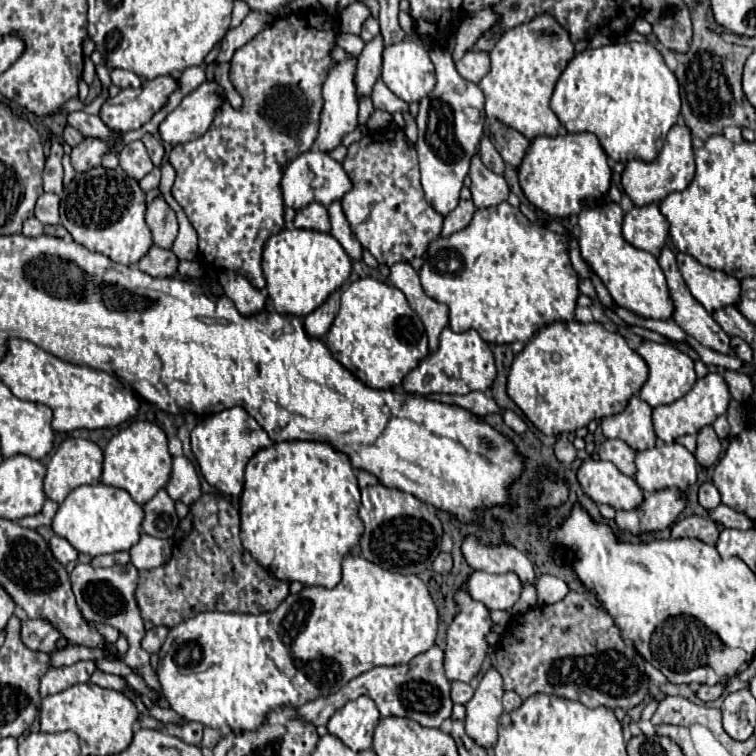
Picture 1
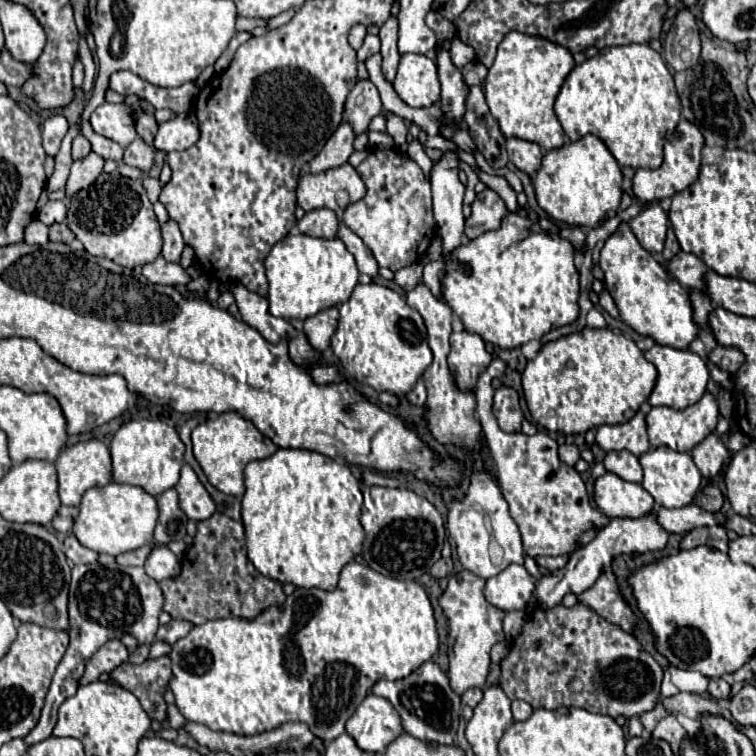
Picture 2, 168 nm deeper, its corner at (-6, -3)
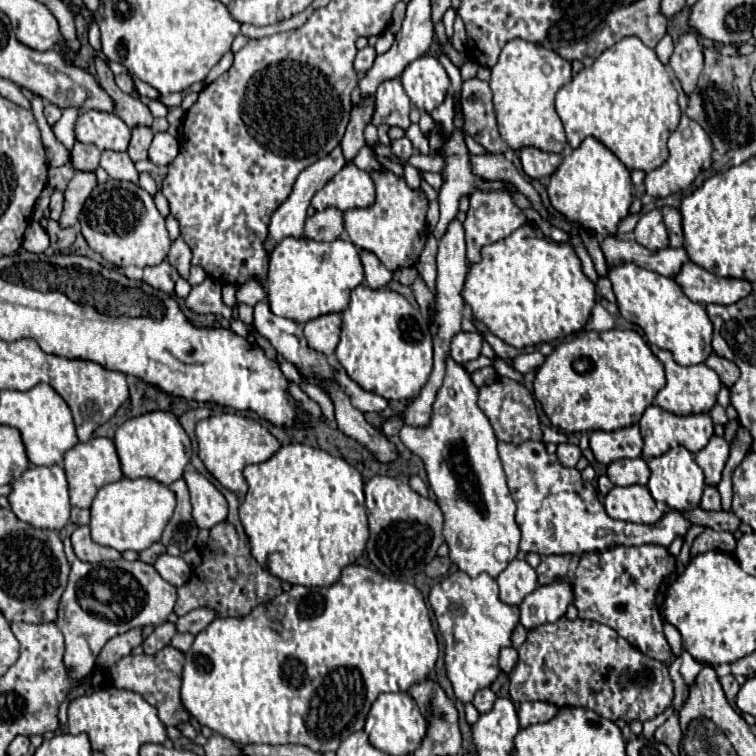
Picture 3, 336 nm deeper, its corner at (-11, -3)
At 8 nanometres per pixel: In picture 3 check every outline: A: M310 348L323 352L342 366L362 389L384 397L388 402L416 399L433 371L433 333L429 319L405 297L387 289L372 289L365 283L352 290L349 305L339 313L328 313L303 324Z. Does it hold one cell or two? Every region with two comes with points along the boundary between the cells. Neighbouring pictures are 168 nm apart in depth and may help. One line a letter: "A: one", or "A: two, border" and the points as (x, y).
A: two, border (341, 314), (339, 340), (334, 349), (335, 361)

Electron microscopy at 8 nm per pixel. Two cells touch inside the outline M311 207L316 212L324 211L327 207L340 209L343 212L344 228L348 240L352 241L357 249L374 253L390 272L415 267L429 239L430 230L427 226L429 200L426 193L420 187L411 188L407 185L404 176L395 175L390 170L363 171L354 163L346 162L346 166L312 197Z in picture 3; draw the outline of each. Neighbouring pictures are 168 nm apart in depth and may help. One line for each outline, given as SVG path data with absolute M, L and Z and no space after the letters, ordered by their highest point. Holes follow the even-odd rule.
M352 162L338 171L311 199L316 212L327 207L336 207L342 212L347 209L370 207L375 200L375 186L369 171L363 171Z
M390 170L370 171L369 175L375 186L374 204L370 207L347 209L346 212L343 212L346 237L356 245L357 249L374 253L390 272L415 267L430 234L427 226L428 197L423 189L411 188L407 185L404 176L395 175Z

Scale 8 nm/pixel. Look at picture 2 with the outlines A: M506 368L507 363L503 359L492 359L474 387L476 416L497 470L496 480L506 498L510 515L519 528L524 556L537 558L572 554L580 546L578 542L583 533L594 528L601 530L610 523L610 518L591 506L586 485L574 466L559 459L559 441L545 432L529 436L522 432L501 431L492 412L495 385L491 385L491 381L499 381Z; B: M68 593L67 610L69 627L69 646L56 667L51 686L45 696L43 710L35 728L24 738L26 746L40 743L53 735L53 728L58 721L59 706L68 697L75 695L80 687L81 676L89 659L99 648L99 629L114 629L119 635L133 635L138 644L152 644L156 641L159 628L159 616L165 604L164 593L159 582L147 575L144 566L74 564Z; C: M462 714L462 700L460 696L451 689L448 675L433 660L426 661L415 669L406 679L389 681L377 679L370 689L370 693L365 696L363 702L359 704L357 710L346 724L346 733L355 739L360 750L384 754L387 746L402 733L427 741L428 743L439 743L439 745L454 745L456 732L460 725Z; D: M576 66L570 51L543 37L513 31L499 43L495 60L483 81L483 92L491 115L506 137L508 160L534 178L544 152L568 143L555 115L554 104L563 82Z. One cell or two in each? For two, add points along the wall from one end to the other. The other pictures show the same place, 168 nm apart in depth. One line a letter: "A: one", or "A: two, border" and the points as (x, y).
A: one
B: one
C: two, border (370, 693), (383, 696), (390, 702), (400, 717), (404, 732)
D: two, border (506, 138), (514, 136), (530, 140), (542, 151)

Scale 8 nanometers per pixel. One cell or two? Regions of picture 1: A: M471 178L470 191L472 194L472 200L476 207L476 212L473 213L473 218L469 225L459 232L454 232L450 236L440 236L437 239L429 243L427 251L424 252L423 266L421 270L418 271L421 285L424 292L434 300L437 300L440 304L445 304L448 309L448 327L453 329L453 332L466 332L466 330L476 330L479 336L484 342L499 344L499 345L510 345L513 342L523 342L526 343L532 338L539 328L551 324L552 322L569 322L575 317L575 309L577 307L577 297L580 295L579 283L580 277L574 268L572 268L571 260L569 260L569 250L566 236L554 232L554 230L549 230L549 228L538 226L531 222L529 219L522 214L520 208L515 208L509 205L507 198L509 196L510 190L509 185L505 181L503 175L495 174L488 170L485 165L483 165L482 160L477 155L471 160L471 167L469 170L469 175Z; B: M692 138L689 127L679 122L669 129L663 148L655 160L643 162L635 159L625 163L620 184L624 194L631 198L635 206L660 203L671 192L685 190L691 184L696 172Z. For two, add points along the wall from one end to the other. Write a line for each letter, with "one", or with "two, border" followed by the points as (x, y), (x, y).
A: two, border (506, 201), (501, 201), (494, 206), (476, 209)
B: one

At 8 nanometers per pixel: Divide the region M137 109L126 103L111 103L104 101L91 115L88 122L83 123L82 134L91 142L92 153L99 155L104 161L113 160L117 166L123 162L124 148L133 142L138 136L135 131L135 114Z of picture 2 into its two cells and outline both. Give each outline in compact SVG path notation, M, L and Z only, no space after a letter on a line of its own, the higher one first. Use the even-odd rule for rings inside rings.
M104 101L88 119L97 135L107 137L127 148L138 136L135 131L135 114L137 109L126 103L111 103Z
M89 122L83 123L82 134L91 142L92 153L99 155L104 161L113 160L117 163L117 166L123 162L124 148L121 148L119 144L107 137L97 135Z

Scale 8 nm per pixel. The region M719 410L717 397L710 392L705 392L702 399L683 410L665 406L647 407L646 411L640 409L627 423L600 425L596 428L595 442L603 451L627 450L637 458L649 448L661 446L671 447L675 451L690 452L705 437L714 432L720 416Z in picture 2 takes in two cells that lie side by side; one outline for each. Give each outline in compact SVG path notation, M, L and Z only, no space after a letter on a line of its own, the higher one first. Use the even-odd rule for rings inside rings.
M705 392L702 399L683 410L665 406L647 407L645 423L651 448L666 446L675 451L690 452L705 437L714 432L720 416L719 410L717 397L710 392Z
M640 409L627 423L600 425L595 432L596 444L603 451L627 450L638 458L651 448L647 435L645 415L646 411Z

